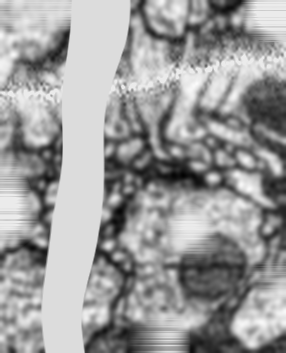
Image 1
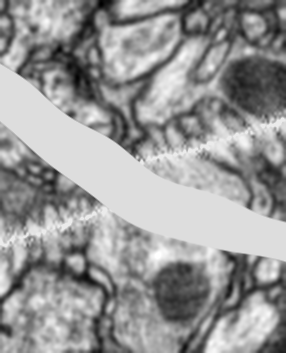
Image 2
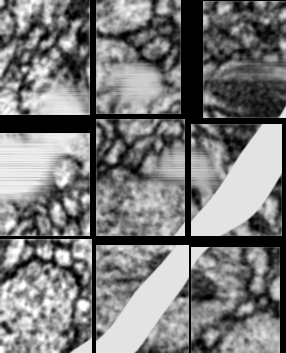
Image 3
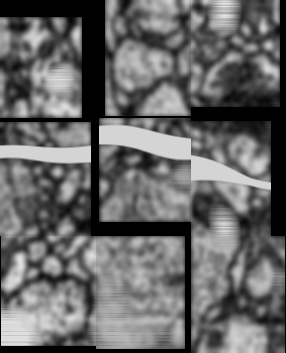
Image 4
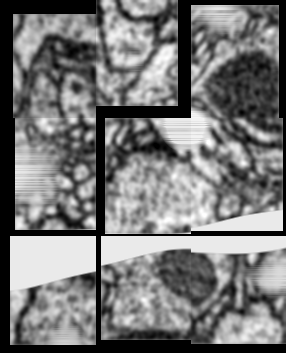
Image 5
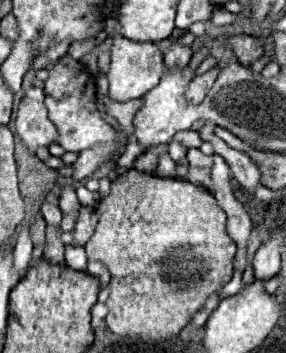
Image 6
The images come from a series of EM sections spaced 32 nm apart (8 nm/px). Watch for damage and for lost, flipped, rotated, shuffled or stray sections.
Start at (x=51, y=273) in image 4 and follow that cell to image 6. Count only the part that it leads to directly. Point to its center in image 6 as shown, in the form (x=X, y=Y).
(x=55, y=248)

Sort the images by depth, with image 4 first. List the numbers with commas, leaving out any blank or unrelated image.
4, 3, 6, 2, 5, 1

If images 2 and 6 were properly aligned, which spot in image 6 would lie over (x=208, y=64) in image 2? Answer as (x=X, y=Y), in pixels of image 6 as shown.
(x=195, y=91)

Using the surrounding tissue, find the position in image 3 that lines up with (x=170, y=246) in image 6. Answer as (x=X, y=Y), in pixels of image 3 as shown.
(x=157, y=252)

